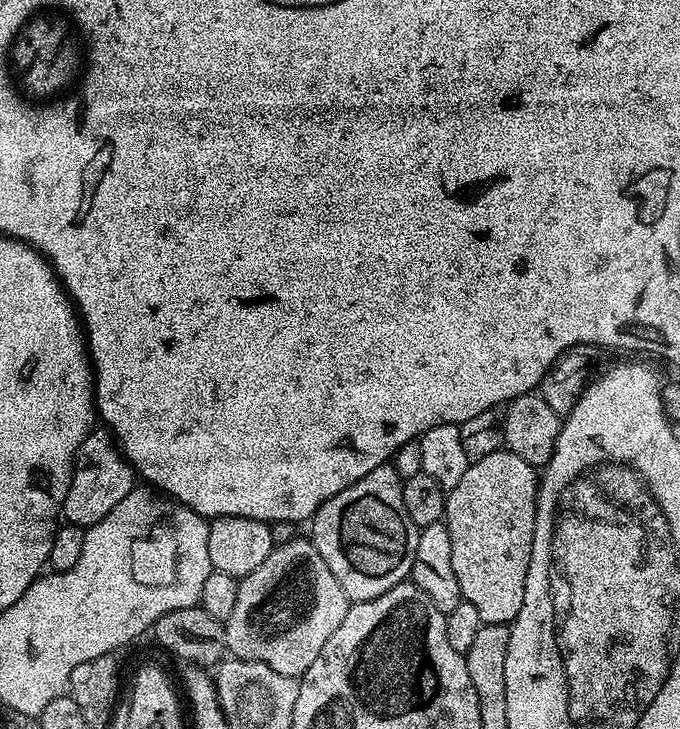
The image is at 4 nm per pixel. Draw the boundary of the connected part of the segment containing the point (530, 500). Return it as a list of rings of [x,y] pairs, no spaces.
[[[507,450],[471,461],[466,474],[462,474],[462,482],[447,493],[444,515],[450,534],[450,562],[454,565],[454,578],[458,578],[462,599],[478,609],[481,624],[511,625],[518,618],[518,610],[522,610],[534,542],[537,495],[537,469],[530,462],[522,462],[518,454]]]

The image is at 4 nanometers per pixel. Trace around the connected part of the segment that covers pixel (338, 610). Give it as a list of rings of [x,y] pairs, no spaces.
[[[311,539],[277,543],[266,562],[239,581],[234,608],[228,620],[223,621],[227,651],[235,659],[264,662],[270,670],[278,670],[278,674],[299,678],[312,665],[314,658],[322,654],[322,646],[330,642],[330,634],[342,626],[342,618],[346,618],[349,607],[347,594],[342,586],[338,586],[338,578],[330,574],[330,566],[322,562],[322,554],[318,554]]]

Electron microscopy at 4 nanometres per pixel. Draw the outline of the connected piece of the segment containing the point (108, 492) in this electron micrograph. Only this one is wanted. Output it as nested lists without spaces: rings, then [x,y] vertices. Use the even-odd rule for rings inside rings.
[[[93,430],[82,442],[76,455],[76,466],[72,469],[70,486],[64,499],[63,519],[87,530],[90,525],[102,522],[102,518],[106,518],[106,514],[110,514],[110,510],[114,510],[114,506],[118,506],[118,502],[122,502],[122,498],[126,498],[133,487],[132,466],[125,460],[112,433]]]

